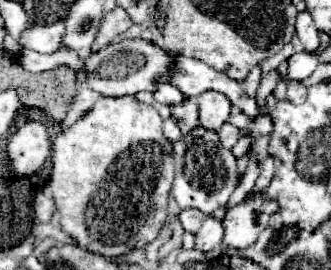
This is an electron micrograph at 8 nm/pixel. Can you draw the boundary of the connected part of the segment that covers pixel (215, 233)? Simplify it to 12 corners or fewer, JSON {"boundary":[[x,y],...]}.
{"boundary":[[206,215],[196,233],[194,249],[222,245],[222,221]]}

